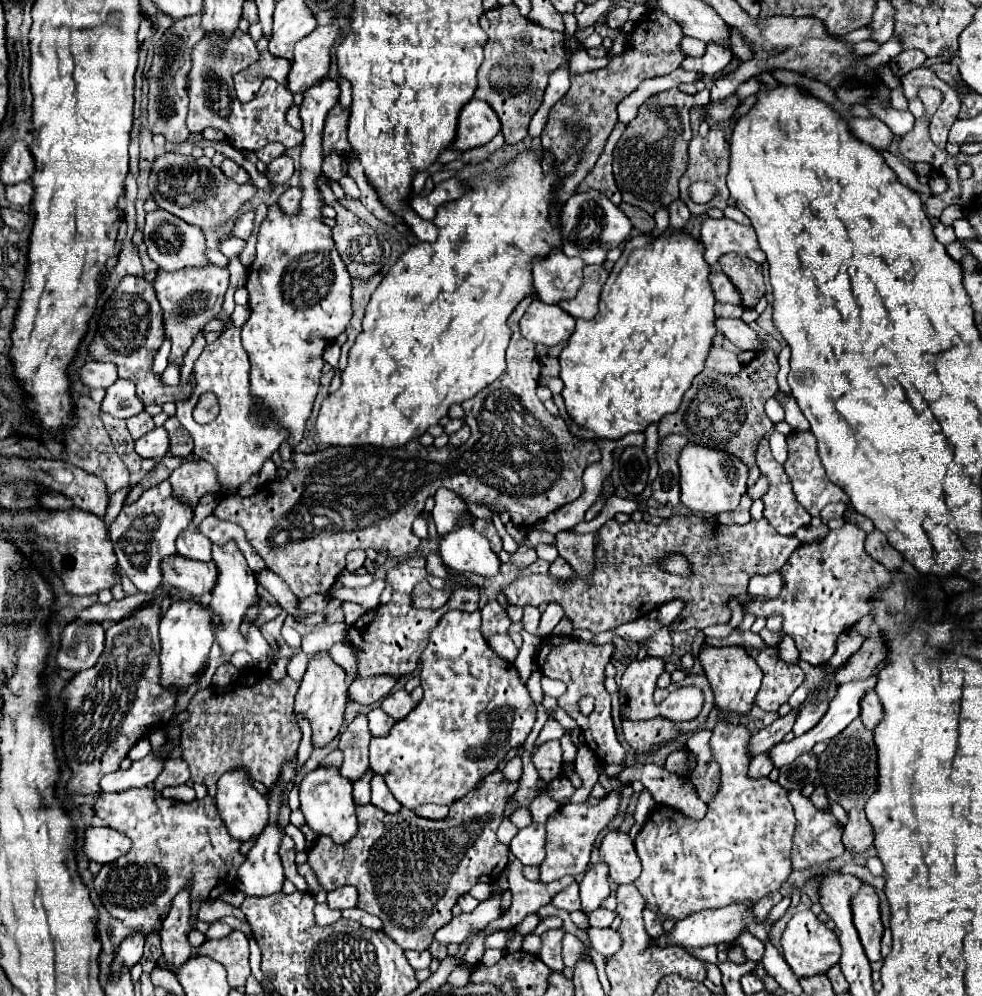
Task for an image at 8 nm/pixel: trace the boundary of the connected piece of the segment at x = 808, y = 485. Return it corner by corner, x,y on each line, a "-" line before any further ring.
793,431
789,437
787,437
787,443
789,443
789,459
785,461
785,471
793,483
793,493
797,497
797,501
813,515
813,517
819,517
821,509
827,505
827,503
837,503
837,501
843,501
847,503
847,495
843,493
843,489
839,489
837,485
833,485
827,475
825,475
825,469
821,465
821,459
817,455
817,443
815,443
815,437
811,435
811,431
807,433
797,433

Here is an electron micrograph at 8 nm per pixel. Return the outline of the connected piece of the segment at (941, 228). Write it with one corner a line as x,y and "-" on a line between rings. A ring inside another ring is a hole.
937,223
937,225
933,227
933,233
935,233
937,241
943,243
943,245
949,245
949,243
955,241
955,239
953,239
953,227
945,227
943,223

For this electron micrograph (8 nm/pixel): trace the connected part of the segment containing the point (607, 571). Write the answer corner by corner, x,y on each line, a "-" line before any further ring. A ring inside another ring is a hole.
673,515
661,525
651,525
647,521
641,521
641,523
627,521
621,525
615,519
611,519
599,529
599,541
595,545
595,569
589,581
581,577
573,577
569,581
557,581
551,575
529,575
529,577
515,579
513,583
505,585
501,591
509,605
523,607
524,630
540,639
542,637
538,632
538,626
541,612
538,607
531,605
541,605
541,603
551,603
551,601
559,603
561,607
565,605
565,615
571,619
573,629
589,629
591,633
601,633
617,625
629,623
633,619
639,619
673,599
681,599
685,601
685,607
679,613
681,615
679,623
673,625
673,629
681,633
689,629
705,629
717,623
729,623
731,609
725,607
727,599
731,595
735,597
747,591
747,581
749,581
747,577
769,575
769,573
779,571
787,563
791,551
795,551
797,547
799,547
799,541
795,537
779,535
767,523
767,519
749,521
747,525
721,525
721,523
713,523
711,519
703,519
699,515
691,515
691,517
-
665,555
683,555
691,563
693,575
681,577
681,575
671,575
663,571
659,565
663,563

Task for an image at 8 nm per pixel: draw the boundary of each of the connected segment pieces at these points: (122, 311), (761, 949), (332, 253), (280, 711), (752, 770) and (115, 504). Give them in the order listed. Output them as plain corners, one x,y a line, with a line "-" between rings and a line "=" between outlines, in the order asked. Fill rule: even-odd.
127,275
111,299
107,301
101,319
97,335
89,347
93,359
97,361
111,361
117,365
119,377
129,379
137,383
139,397
145,405
157,403
163,405
167,401
187,401
195,387
195,377
191,373
189,383
179,383
175,387
167,387
161,383
161,375
153,373
153,357
157,355
159,347
163,343
163,311
159,307
159,301
155,297
153,283
145,281
143,277
=
747,931
735,941
735,945
741,945
743,951
745,951
745,957
755,961
755,963
759,963
763,953
765,953
765,945
759,939
755,939
751,933
747,933
=
331,77
321,79
311,89
305,91
301,103
301,119
303,119
303,133
305,141
301,145
301,185
303,185
303,201
301,201
301,213
299,215
285,215
277,205
269,207
269,215
263,219
259,229
259,241
257,241
257,255
255,261
249,267
249,277
245,283
245,289
249,291
249,309
251,317
241,327
243,347
249,353
251,361
251,391
265,403
271,405
275,417
291,431
289,443
295,447
305,431
305,421
311,415
311,407
315,401
315,395
319,391
319,377
323,367
323,351
329,345
329,339
335,339
339,333
345,331
347,323
351,321
351,279
347,273
347,267
343,267
343,261
335,249
335,243
331,239
331,227
323,223
321,217
321,205
319,189
317,189
317,177
321,173
321,137
323,137
323,125
327,111
337,103
339,99
339,85
=
257,673
257,685
249,687
241,681
235,681
233,685
227,687
207,687
201,689
189,703
189,721
181,727
181,757
187,761
191,769
191,779
195,783
203,783
207,787
207,795
213,797
215,785
219,777
227,771
233,769
243,769
251,781
259,781
267,787
267,797
271,795
275,783
279,781
281,769
287,761
295,759
297,747
301,741
301,731
297,725
297,719
293,715
293,701
295,693
299,689
301,680
296,681
289,676
284,677
281,681
269,679
265,673
=
761,753
761,755
757,755
757,757
751,759
751,763
749,763
749,771
747,771
747,777
751,777
751,779
767,777
767,775
771,773
771,769
773,769
773,765
771,765
769,755
767,755
767,753
=
129,485
129,487
125,487
125,489
119,489
119,491
115,491
115,493
111,495
111,499
109,499
109,511
107,511
107,515
105,515
105,525
107,525
107,527
109,527
109,523
119,515
119,511
121,511
121,507
123,507
123,503
125,503
127,493
129,493
131,487
133,487
133,485

